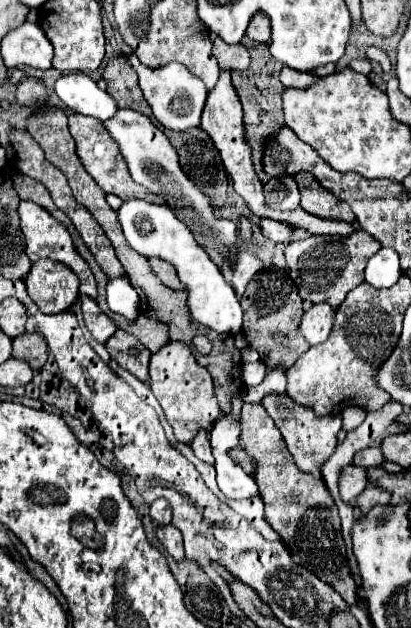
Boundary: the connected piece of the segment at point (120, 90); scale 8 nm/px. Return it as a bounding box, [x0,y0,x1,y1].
[103,55,153,119]

